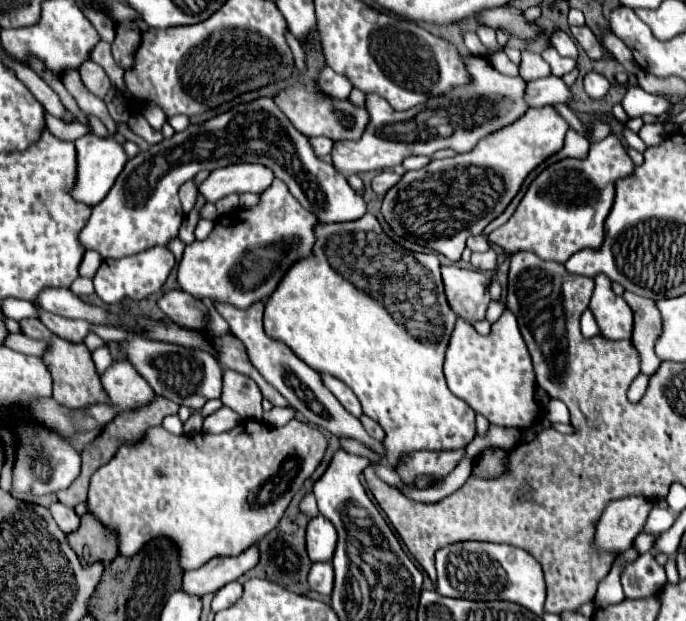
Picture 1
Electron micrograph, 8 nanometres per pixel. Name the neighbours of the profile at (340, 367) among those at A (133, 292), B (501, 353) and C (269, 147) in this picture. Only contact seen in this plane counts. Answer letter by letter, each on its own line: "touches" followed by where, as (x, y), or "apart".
A: apart
B: touches (445, 377)
C: touches (344, 221)

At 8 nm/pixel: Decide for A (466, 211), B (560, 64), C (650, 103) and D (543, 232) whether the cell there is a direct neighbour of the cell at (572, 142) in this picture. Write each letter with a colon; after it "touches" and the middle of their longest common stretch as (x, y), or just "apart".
A: touches (562, 145)
B: apart
C: apart
D: touches (573, 157)

